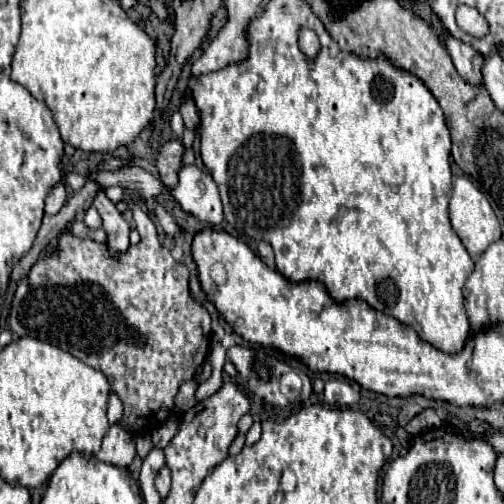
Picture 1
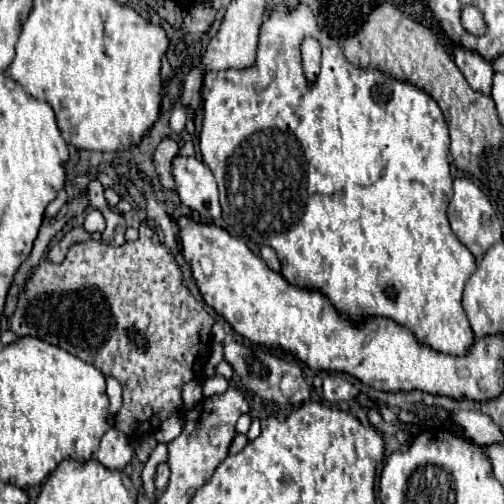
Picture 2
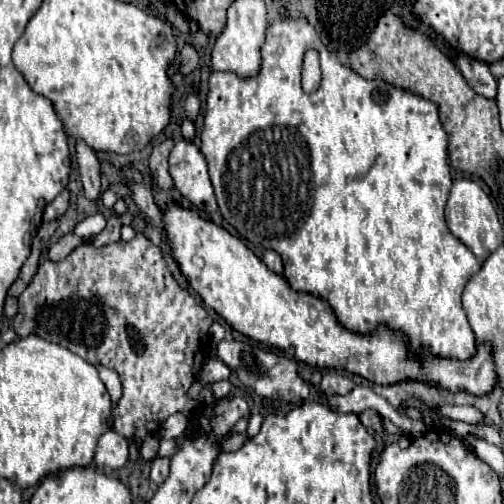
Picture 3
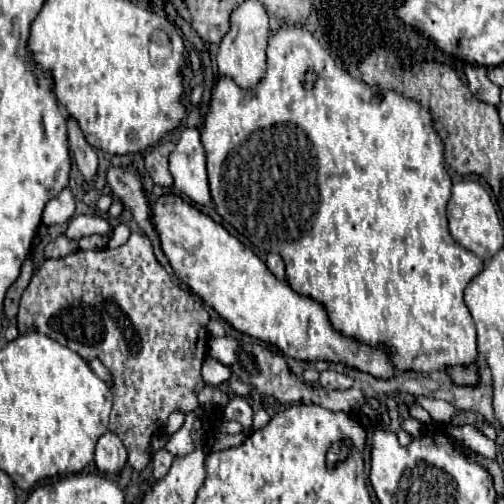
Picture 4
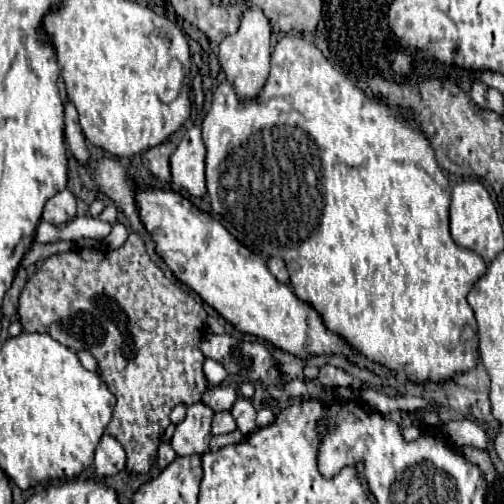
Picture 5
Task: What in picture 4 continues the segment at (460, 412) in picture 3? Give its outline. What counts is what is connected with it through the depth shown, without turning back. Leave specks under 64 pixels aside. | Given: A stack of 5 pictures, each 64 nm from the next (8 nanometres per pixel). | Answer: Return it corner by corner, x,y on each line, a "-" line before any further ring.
424,396
416,397
415,404
428,410
436,422
448,422
458,412
452,404
448,404
444,400
432,400
432,398
424,398

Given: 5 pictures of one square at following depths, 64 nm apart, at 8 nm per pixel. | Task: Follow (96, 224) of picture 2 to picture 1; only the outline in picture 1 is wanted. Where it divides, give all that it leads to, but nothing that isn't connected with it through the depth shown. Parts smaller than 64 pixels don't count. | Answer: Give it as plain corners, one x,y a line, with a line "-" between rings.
90,206
90,208
86,210
86,214
84,214
84,224
86,224
90,230
102,228
102,218
100,218
100,214
98,214
98,210
96,210
94,206

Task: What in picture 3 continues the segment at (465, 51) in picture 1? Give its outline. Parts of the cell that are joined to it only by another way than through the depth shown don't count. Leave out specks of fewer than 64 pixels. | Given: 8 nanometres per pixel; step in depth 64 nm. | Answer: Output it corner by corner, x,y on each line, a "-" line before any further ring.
460,56
458,58
458,66
462,70
462,76
466,78
466,82
470,84
470,88
488,98
488,100
496,100
496,78
488,72
488,64
480,62
480,60
474,60
474,58
468,58
468,56

